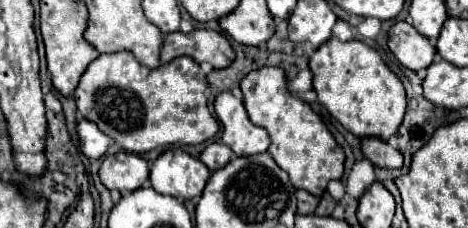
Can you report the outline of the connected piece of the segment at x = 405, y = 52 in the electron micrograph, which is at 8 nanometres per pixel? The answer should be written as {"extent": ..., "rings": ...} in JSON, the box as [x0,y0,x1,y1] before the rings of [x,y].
{"extent":[389,22,437,70],"rings":[[[397,22],[389,30],[389,48],[409,70],[427,68],[437,52],[429,38],[423,38],[409,22]]]}

